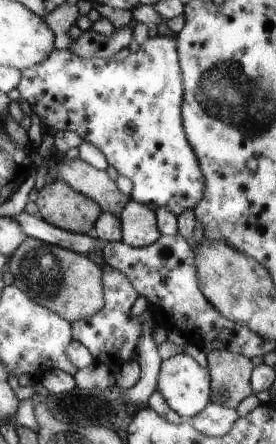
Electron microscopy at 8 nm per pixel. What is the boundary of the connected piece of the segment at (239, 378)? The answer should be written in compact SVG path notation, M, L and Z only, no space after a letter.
M226 350L206 352L211 376L212 404L236 409L252 393L250 373L255 369L245 355Z

